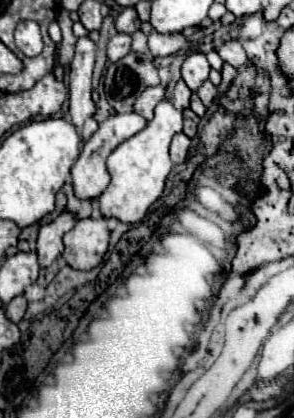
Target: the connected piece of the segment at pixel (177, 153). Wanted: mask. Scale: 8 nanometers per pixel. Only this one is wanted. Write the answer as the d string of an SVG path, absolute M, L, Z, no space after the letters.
M179 132L179 134L173 136L173 140L171 140L171 148L169 148L173 164L183 164L183 162L187 160L189 146L191 146L191 140L189 140L183 132Z

